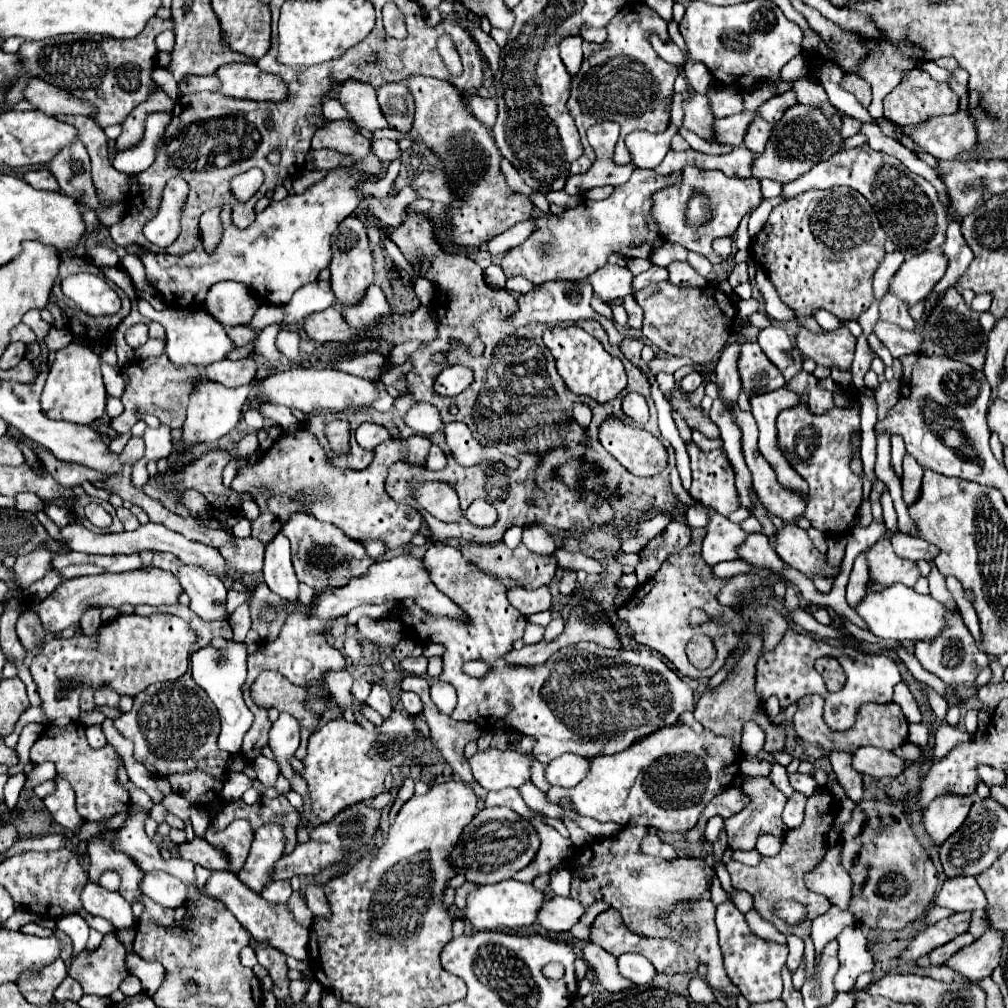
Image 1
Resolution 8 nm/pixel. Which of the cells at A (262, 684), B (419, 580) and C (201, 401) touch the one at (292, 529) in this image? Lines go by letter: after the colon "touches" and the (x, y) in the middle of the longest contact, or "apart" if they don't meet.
A: apart
B: touches (347, 581)
C: apart

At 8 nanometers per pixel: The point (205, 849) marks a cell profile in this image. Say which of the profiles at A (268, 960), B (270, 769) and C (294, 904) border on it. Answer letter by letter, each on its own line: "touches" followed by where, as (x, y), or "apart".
A: apart
B: apart
C: apart

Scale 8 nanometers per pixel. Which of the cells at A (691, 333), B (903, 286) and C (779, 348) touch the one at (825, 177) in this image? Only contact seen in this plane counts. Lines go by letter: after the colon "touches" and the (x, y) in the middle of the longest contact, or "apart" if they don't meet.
A: apart
B: touches (922, 252)
C: apart

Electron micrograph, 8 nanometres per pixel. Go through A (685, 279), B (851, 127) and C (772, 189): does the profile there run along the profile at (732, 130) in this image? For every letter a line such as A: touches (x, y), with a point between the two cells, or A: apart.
A: apart
B: apart
C: apart

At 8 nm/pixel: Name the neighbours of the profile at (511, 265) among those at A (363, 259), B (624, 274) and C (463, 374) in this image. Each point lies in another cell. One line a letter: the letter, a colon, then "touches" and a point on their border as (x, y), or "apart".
A: apart
B: touches (597, 269)
C: apart

